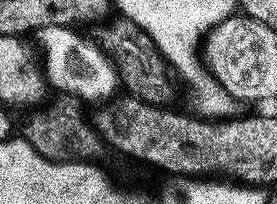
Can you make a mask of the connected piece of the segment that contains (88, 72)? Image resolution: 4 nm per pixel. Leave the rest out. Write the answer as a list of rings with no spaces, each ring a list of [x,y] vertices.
[[[59,27],[43,28],[35,35],[35,39],[39,41],[49,59],[45,76],[48,86],[54,92],[78,98],[86,104],[101,105],[112,102],[109,100],[121,89],[122,78],[111,58],[94,40],[85,39],[78,30]]]

